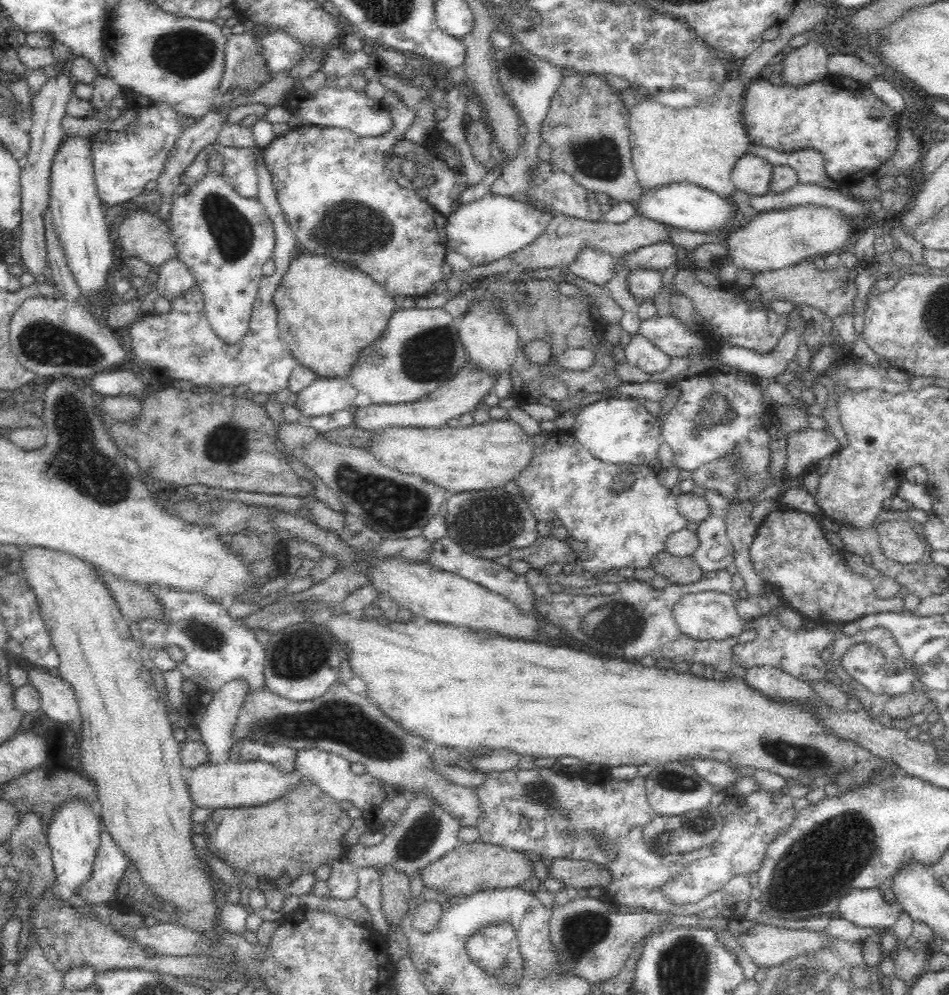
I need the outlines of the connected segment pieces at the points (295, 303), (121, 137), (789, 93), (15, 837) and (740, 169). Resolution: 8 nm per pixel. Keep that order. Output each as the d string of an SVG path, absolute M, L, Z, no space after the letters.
M312 252L290 262L274 292L274 304L284 346L320 378L348 376L360 352L386 332L394 314L394 298L374 278L358 266Z
M132 90L120 92L120 94L126 100L126 106L120 110L120 114L124 116L126 110L134 110L136 116L132 118L132 122L120 132L96 130L90 134L90 138L94 140L94 146L92 146L94 182L96 182L100 200L110 206L118 206L128 200L134 200L144 192L146 184L158 182L178 138L186 128L196 124L194 116L178 114L166 102L146 98Z
M826 76L824 80L794 88L794 86L774 86L770 82L754 82L748 86L742 104L742 116L746 124L746 132L752 144L770 146L778 152L798 152L798 150L818 150L826 162L826 174L840 186L850 188L858 184L862 178L876 174L878 166L882 166L898 148L898 124L896 114L880 102L870 90L868 84L860 84L858 80L846 76Z
M24 814L6 846L14 856L14 868L22 872L24 886L32 892L34 900L56 882L50 860L52 852L42 836L42 826L44 822L38 814Z
M746 152L734 166L732 184L748 196L764 196L770 192L772 174L774 166L768 160Z

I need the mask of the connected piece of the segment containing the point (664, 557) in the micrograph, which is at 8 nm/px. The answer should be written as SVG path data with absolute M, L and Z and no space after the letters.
M660 552L652 558L650 568L656 570L656 574L664 576L670 584L694 584L704 578L704 572L700 566L696 566L694 556L674 558L668 552Z

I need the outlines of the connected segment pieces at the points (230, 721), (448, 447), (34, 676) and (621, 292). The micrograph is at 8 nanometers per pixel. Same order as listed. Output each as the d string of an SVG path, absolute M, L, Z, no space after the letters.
M234 680L222 688L222 692L212 696L212 702L202 710L196 722L200 742L206 746L206 762L218 764L226 760L228 752L236 744L234 730L238 724L238 714L248 696L248 686L244 680Z
M492 420L480 426L460 426L460 428L390 428L384 432L376 432L376 438L372 442L372 448L368 450L372 456L382 462L384 466L398 470L402 474L414 474L420 476L450 494L460 492L482 492L482 490L498 490L506 488L508 484L516 484L516 478L520 478L530 466L532 458L536 454L534 440L520 428L518 422L512 420Z
M24 668L28 676L28 686L36 688L42 710L48 718L70 724L78 736L82 736L82 716L80 706L74 694L74 688L70 688L56 672L42 672L38 668Z
M620 270L610 282L608 282L608 290L612 294L612 298L618 302L620 308L624 308L624 316L620 320L620 326L626 334L636 336L640 332L640 324L644 320L644 310L642 306L632 298L632 294L626 290L628 284L628 270Z

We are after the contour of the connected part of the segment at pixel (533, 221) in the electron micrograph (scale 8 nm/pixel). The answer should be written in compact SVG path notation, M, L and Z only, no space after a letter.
M490 192L482 200L470 204L462 202L460 206L456 206L454 214L448 216L448 248L464 254L474 266L486 266L494 260L522 250L524 246L530 246L536 238L544 234L552 218L556 218L556 214L540 214L530 204Z

